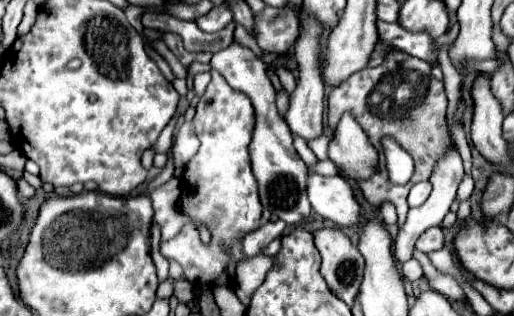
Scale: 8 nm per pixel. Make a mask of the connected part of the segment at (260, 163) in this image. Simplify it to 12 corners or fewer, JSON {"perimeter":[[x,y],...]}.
{"perimeter":[[234,40],[210,66],[256,110],[248,150],[262,206],[310,216],[296,154],[264,62]]}

